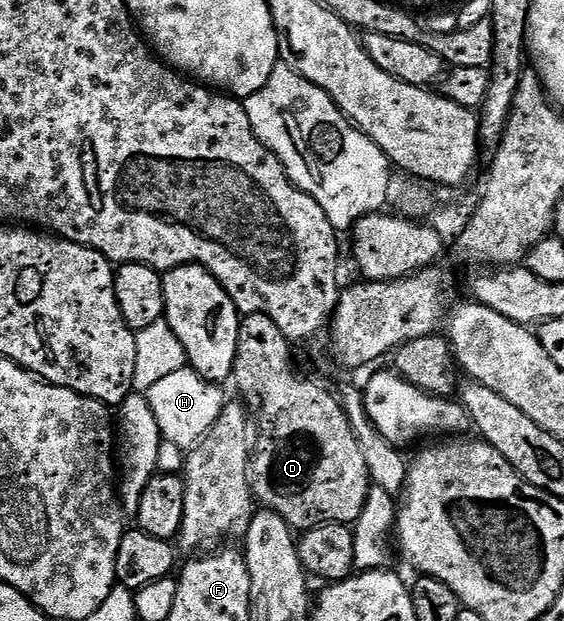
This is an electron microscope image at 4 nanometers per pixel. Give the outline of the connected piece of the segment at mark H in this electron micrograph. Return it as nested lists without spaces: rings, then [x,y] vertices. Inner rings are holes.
[[[191,367],[169,374],[167,378],[162,378],[162,382],[154,382],[154,386],[146,389],[146,395],[150,410],[154,410],[161,437],[167,443],[185,450],[195,448],[218,422],[218,414],[222,414],[226,397],[220,388],[223,387],[219,383],[204,380]]]

